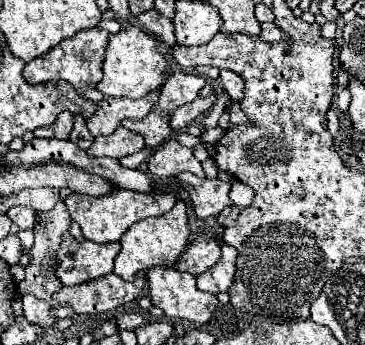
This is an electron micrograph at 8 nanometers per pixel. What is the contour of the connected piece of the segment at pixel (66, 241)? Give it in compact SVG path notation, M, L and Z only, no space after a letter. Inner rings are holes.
M65 232L57 252L59 262L55 276L63 286L75 286L93 278L101 278L113 270L113 260L119 252L119 242L95 244L87 238L75 240L69 232Z

